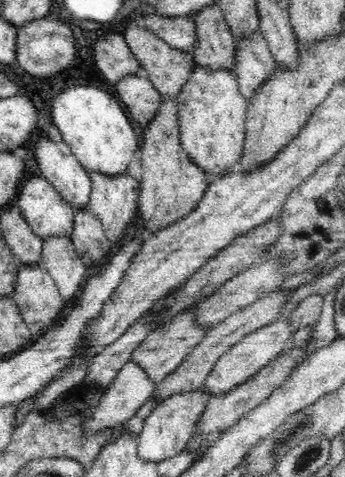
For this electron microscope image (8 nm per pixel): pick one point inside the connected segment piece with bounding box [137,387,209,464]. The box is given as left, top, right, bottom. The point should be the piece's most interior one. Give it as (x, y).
(165, 432)

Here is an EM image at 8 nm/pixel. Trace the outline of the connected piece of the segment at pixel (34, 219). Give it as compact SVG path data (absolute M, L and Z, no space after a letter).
M34 174L26 176L18 192L16 205L41 239L71 236L75 208L44 177Z

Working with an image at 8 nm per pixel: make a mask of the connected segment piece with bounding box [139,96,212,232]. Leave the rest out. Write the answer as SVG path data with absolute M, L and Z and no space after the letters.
M162 96L154 120L144 127L142 134L140 217L148 232L166 228L190 214L202 202L212 178L198 167L186 153L180 139L177 102Z

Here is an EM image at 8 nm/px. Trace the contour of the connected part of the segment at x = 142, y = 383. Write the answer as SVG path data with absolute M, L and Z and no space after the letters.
M131 358L118 371L118 374L114 377L114 382L108 385L104 396L98 402L98 408L96 408L94 416L84 424L82 429L88 435L97 435L106 429L112 429L112 432L116 429L121 430L122 425L126 424L128 419L132 418L147 400L150 401L152 399L155 386L156 384L150 380L144 369L138 367L138 364Z

